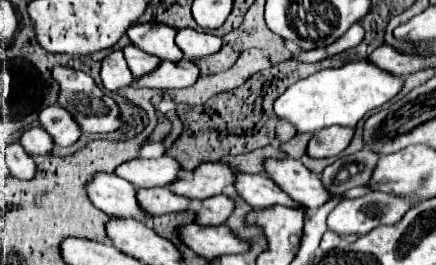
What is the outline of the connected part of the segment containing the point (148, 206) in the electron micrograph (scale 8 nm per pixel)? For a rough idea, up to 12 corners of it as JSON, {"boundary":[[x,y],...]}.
{"boundary":[[138,189],[138,201],[148,215],[190,209],[190,199],[170,189]]}

